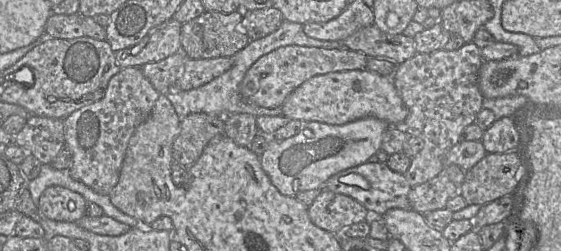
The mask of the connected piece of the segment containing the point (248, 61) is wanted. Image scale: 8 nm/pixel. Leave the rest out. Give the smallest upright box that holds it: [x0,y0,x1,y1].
[165,20,347,119]

